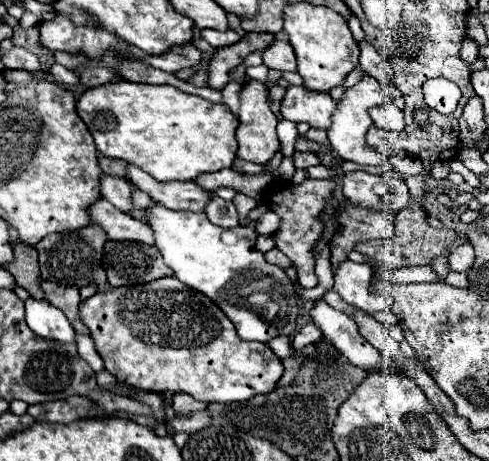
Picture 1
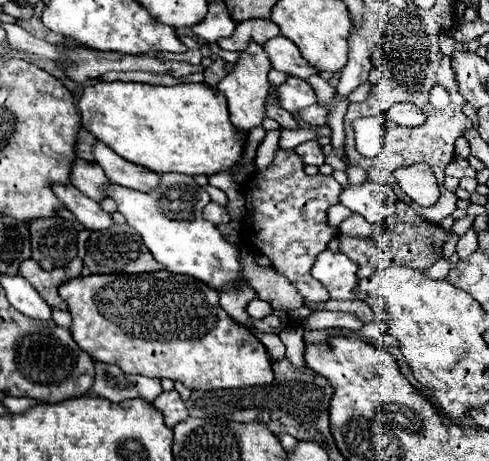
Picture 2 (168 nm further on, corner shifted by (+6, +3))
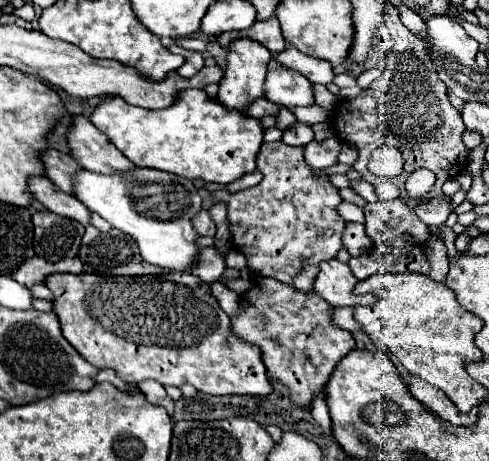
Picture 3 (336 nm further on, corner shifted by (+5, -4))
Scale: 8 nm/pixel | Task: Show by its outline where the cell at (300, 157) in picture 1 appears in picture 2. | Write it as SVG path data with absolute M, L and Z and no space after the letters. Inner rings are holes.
M303 142L295 148L295 152L303 158L305 164L315 164L315 166L321 166L325 162L325 154L321 150L321 144L319 142Z

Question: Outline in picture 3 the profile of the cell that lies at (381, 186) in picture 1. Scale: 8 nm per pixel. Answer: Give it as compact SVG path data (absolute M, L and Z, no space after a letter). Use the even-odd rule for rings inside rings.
M400 199L368 203L366 211L366 231L376 243L390 245L408 245L424 243L430 235L426 223L422 223L414 211Z

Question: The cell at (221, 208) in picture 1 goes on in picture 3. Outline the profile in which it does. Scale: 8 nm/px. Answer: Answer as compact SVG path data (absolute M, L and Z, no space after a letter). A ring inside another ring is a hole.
M202 209L198 215L194 215L194 229L198 231L198 235L216 235L216 223L212 221L210 213L206 209Z

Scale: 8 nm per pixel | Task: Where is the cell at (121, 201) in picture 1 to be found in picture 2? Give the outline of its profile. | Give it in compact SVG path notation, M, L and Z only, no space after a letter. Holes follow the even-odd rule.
M75 158L75 164L71 168L71 184L81 190L85 196L101 202L105 198L103 194L103 186L107 184L107 176L101 170L99 164L95 162L87 162L81 158Z

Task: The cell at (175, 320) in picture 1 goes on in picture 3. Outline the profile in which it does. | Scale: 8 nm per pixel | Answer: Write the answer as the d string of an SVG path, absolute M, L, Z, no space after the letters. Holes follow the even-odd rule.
M164 273L148 277L106 277L106 275L50 275L46 281L54 293L54 311L66 341L94 367L114 369L130 385L154 379L162 385L182 387L184 383L208 395L270 395L272 383L262 363L262 351L242 341L230 329L230 317L220 309L210 285L192 273Z

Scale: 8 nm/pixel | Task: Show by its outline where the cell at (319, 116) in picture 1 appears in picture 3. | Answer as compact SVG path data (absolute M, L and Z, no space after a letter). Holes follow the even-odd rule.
M270 61L266 75L266 99L286 107L314 105L312 83L296 71L284 69L282 65Z

